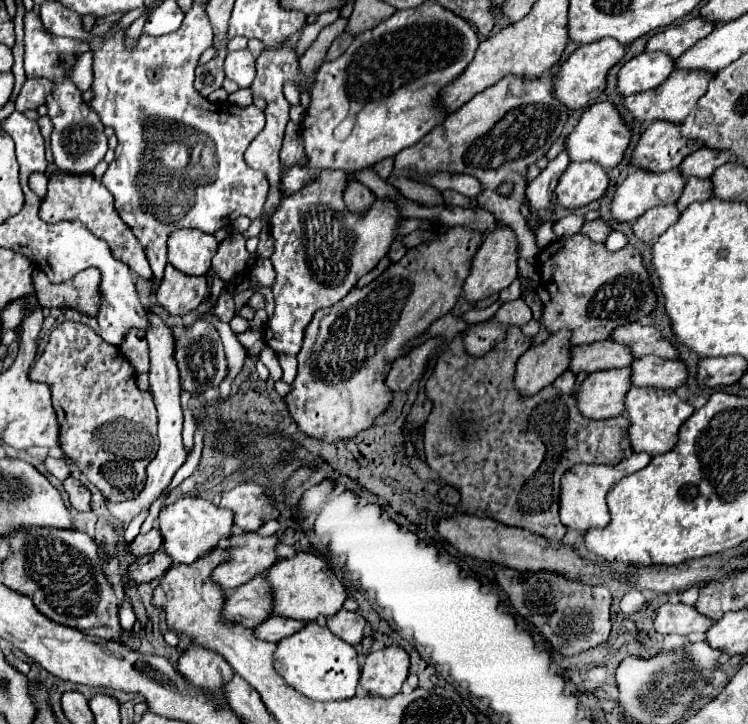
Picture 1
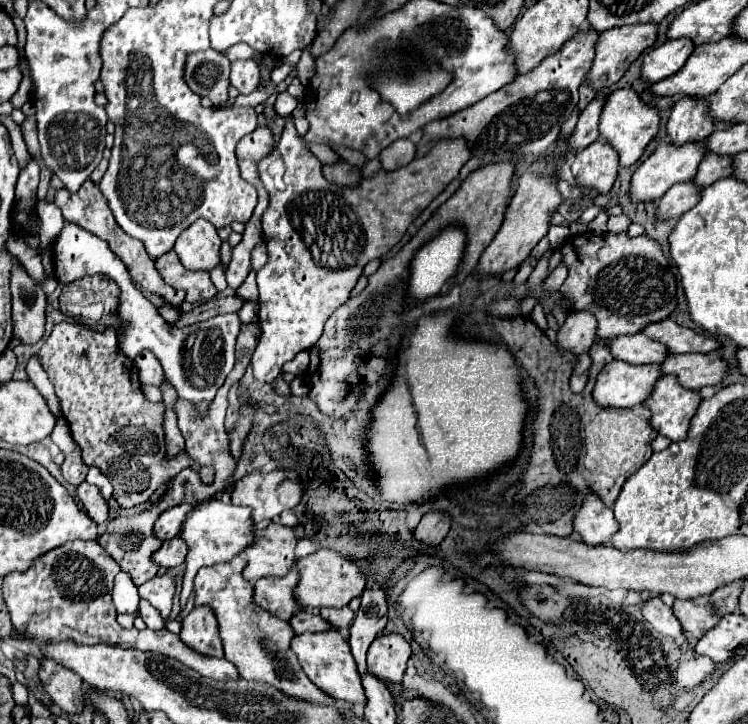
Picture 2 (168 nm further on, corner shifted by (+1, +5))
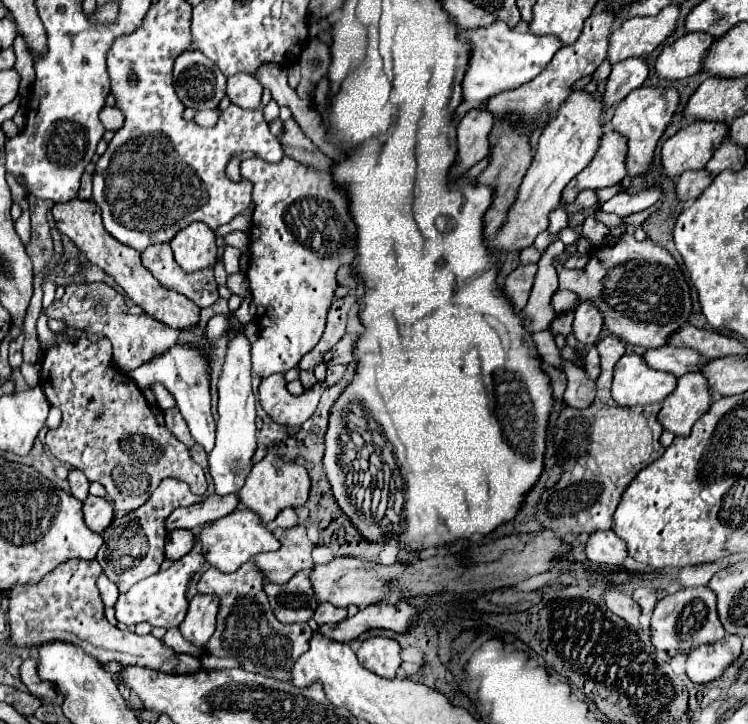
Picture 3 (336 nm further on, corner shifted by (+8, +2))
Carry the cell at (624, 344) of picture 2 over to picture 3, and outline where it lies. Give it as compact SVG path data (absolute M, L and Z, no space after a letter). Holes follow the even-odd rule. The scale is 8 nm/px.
M668 344L646 350L644 360L650 368L672 372L674 376L682 376L686 372L698 372L700 366L706 362L706 358L700 358L700 354L694 354L694 350L690 348L674 348Z

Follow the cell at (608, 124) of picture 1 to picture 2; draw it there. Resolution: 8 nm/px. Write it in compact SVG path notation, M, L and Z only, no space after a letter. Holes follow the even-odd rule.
M617 89L607 97L607 103L605 103L605 109L601 115L601 123L599 123L599 131L601 131L601 137L617 149L621 167L631 167L633 163L639 161L639 157L643 155L649 141L657 137L659 111L655 107L643 103L639 93L635 93L633 89Z

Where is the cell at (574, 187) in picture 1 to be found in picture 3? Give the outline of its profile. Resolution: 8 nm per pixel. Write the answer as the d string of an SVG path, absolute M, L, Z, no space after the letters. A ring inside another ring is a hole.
M606 132L600 140L598 152L592 158L592 162L576 176L562 192L564 202L572 202L578 192L586 188L606 188L618 184L624 176L624 154L626 154L626 142L616 132Z

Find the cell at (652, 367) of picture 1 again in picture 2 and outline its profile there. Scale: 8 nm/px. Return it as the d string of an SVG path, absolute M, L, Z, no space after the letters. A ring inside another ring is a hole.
M701 353L671 355L671 357L667 357L665 363L661 365L661 371L663 371L665 375L675 375L675 377L679 377L679 383L681 383L683 387L697 391L697 389L707 387L707 385L711 385L711 387L721 385L723 379L727 377L727 363L725 363L723 357L717 355L717 353L705 353L705 355L701 355Z

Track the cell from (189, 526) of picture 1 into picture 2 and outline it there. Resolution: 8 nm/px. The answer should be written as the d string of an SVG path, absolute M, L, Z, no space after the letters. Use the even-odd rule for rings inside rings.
M219 499L203 501L195 507L195 511L189 513L181 537L189 545L187 553L187 573L183 579L182 591L180 593L180 607L184 609L191 591L193 591L193 577L201 567L211 567L217 563L229 563L235 555L239 555L245 547L251 547L253 543L253 531L255 525L251 521L251 507L237 507L231 503L223 503Z

